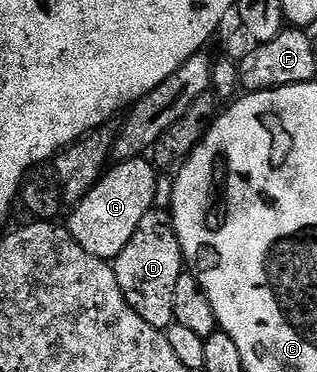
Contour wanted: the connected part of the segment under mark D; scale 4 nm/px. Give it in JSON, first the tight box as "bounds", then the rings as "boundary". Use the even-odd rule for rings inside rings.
{"bounds":[112,207,184,330],"boundary":[[[155,207],[136,226],[136,234],[132,234],[132,242],[124,246],[124,250],[112,262],[116,282],[120,282],[120,290],[124,298],[148,322],[148,326],[163,330],[174,323],[174,303],[176,302],[176,282],[180,282],[184,271],[180,238],[174,229],[174,218],[164,208]]]}

